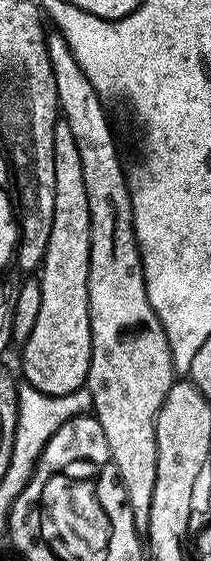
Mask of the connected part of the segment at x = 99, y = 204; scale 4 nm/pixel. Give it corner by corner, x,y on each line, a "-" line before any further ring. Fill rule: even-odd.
56,31
50,32
46,36
47,59
51,59
51,67
55,75
55,91
57,92
57,108
60,116
71,127
71,135
75,138
75,147
79,147
79,160
83,163
83,187
87,187
87,207
91,211
91,239
89,240
89,270
87,271
87,299
89,300
89,322
91,323
91,363
89,364
89,380
87,382
87,391
93,400
91,410
92,416
96,417
99,427
103,427
103,436
107,439
107,447
111,447
111,459
117,468
117,478
127,495
127,503
131,507
131,515
135,519
137,532
145,535
149,531
149,516
151,515
151,495
155,492
155,475
157,474
157,416
163,407
163,399
167,399
167,391
173,385
175,374
173,371
173,356
169,350
169,340
147,299
147,287
145,286
145,276
141,266
141,252
135,239
133,230
133,208
131,207
131,197
129,195
129,183
127,180
126,166
121,166
121,161
117,158
117,141
113,138
113,129
109,126
109,117
105,114
106,105
103,99
98,96
95,87
91,87
91,81
87,75
83,75
83,69
79,63
75,63
75,57
71,55
71,47
67,47
67,39

